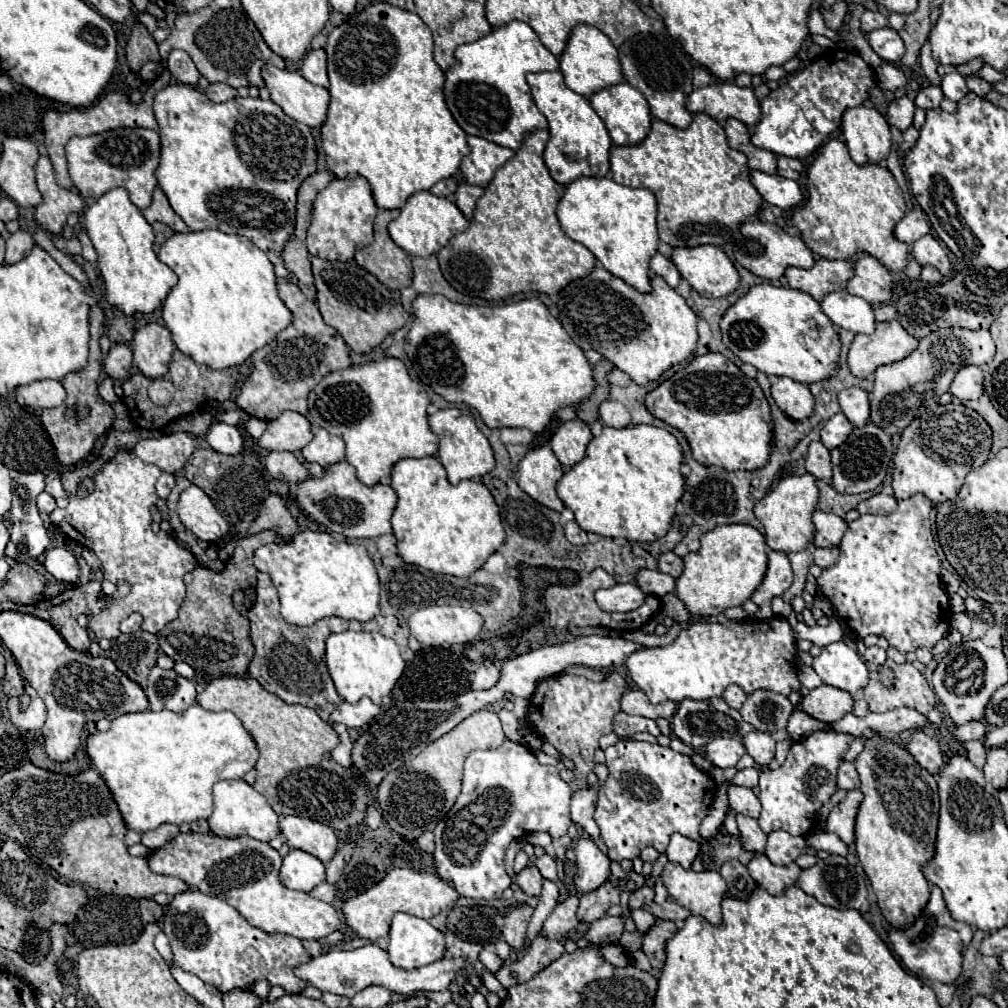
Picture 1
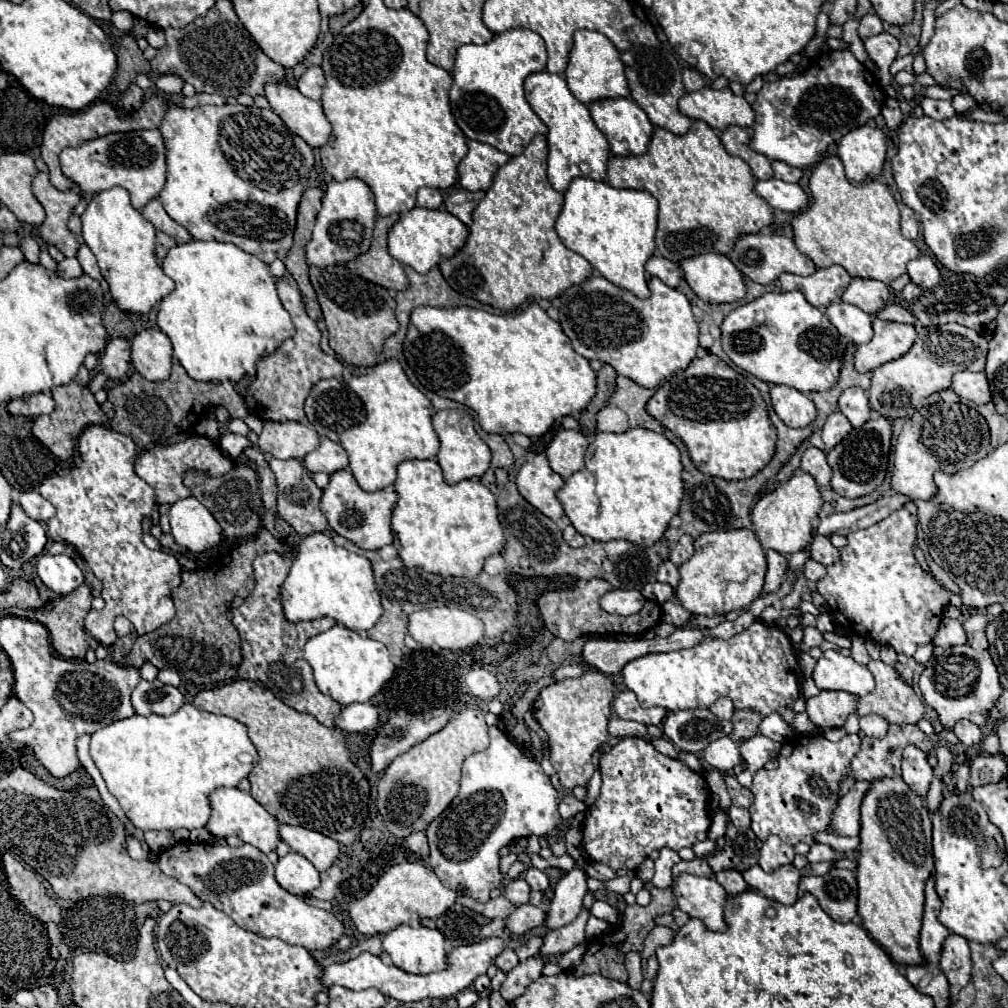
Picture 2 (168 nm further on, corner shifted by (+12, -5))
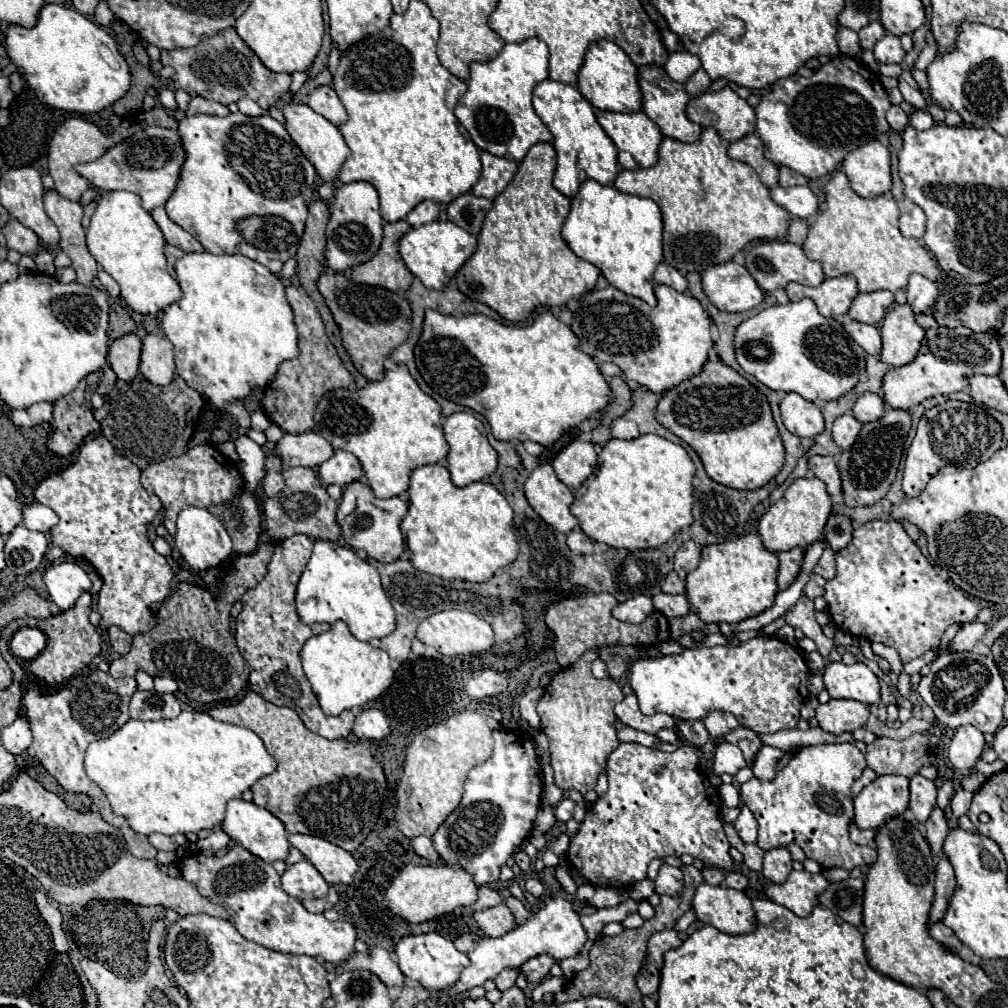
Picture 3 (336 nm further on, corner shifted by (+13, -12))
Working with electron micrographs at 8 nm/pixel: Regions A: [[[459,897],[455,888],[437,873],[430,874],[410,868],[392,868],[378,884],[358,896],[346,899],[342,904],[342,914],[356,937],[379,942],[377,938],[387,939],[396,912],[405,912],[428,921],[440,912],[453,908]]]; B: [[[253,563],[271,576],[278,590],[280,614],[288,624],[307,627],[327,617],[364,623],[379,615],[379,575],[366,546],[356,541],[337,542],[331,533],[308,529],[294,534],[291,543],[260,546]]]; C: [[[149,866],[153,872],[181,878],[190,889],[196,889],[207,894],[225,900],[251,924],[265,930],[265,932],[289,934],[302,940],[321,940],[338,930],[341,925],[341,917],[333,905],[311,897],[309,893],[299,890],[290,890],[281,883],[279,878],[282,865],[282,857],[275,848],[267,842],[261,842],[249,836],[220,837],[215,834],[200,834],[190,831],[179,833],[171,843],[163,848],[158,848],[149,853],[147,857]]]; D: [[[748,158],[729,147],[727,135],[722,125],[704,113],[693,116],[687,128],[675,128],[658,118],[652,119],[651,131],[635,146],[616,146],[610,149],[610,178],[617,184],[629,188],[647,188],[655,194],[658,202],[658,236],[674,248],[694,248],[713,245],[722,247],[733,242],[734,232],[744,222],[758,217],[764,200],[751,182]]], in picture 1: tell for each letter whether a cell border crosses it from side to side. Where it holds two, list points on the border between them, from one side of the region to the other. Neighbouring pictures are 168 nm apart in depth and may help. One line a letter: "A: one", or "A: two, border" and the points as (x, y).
A: one
B: one
C: one
D: one

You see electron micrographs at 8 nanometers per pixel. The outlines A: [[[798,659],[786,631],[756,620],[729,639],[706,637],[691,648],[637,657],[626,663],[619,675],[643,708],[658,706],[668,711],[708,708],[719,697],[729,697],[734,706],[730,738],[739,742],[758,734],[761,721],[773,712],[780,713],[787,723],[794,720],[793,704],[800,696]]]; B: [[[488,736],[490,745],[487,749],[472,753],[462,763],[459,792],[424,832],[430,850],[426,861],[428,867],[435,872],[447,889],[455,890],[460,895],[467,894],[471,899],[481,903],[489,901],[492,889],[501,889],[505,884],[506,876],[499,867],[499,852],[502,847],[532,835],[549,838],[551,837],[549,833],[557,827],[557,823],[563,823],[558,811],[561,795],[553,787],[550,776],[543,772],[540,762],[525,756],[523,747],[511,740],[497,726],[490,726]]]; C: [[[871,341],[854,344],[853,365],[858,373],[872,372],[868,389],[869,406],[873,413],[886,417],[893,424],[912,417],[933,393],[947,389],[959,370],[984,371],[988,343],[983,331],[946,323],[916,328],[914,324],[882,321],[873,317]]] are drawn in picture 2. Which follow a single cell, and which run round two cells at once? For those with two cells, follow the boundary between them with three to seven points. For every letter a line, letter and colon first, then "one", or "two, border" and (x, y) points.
A: two, border (734, 710), (737, 708), (753, 708), (763, 718)
B: one
C: two, border (917, 329), (917, 335), (913, 344), (903, 354), (871, 371)

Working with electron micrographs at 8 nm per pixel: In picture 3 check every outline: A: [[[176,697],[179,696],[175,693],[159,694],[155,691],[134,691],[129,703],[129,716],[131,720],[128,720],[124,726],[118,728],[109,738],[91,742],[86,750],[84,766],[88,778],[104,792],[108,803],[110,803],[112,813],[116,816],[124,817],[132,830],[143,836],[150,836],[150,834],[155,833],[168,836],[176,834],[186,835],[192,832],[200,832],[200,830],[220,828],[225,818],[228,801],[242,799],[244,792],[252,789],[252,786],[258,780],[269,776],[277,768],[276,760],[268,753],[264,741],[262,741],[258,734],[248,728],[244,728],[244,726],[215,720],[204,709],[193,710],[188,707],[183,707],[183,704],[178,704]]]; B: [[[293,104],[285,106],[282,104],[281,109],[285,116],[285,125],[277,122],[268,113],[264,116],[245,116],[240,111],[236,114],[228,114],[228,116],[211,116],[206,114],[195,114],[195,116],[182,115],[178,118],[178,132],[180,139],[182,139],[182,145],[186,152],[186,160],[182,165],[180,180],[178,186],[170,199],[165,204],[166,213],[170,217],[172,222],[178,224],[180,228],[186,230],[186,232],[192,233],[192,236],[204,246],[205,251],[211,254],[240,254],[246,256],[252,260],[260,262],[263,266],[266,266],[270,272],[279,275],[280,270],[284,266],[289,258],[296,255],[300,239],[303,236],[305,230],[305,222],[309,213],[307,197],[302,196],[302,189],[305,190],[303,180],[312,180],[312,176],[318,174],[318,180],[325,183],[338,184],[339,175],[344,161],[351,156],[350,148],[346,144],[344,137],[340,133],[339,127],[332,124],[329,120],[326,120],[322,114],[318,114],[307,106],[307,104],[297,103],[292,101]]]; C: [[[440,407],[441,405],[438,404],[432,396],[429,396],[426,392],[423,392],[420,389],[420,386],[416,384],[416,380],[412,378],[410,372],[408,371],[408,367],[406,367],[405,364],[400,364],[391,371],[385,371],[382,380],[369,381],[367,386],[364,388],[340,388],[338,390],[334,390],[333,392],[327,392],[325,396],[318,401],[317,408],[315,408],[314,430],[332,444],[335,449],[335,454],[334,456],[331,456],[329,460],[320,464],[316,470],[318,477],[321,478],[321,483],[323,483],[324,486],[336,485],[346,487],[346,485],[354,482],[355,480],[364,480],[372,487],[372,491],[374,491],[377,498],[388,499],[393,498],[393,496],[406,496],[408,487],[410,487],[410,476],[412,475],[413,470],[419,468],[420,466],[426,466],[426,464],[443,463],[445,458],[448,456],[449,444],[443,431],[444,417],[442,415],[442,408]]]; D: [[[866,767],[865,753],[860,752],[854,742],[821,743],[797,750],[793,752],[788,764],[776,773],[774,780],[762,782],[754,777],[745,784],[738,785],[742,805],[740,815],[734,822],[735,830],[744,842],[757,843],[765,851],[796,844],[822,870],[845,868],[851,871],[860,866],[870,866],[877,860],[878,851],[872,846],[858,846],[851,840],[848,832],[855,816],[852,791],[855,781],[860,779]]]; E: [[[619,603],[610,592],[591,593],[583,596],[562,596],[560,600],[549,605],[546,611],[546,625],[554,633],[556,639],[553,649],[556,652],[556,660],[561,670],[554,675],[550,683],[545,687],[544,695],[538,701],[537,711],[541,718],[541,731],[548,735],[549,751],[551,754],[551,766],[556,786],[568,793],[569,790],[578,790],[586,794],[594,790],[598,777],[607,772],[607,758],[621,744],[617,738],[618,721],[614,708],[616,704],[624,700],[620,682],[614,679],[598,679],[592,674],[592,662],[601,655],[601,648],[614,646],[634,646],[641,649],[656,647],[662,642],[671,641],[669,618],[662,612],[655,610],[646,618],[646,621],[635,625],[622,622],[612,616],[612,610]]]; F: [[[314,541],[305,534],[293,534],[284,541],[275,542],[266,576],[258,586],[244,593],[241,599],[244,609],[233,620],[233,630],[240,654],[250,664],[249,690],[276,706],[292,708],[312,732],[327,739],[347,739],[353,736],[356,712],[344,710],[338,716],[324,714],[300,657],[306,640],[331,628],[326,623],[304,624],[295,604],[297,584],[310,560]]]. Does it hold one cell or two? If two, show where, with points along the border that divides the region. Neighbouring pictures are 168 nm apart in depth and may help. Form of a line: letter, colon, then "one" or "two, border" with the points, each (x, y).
A: two, border (183, 707), (172, 718), (155, 720), (131, 719)
B: two, border (285, 125), (287, 133), (317, 173)
C: two, border (335, 449), (349, 451), (360, 462), (364, 479)
D: two, border (742, 805), (748, 808), (757, 823), (757, 842)
E: two, border (600, 649), (595, 646), (589, 647), (572, 663), (562, 669)
F: one

